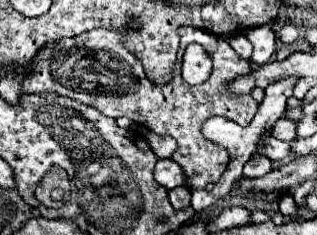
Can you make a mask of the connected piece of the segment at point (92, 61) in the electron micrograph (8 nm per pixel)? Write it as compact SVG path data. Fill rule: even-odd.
M184 27L180 33L180 49L174 65L174 81L162 85L150 83L144 73L144 65L138 57L124 47L124 33L120 29L92 29L80 33L78 37L56 41L56 45L48 45L48 49L40 51L36 57L36 67L24 79L24 93L58 93L70 99L76 99L84 105L96 107L106 117L128 117L134 123L146 125L154 133L172 135L178 141L178 151L174 153L174 161L182 167L182 171L190 177L190 187L204 189L208 183L216 183L220 175L226 171L230 161L228 151L224 147L212 143L202 135L202 125L212 115L224 115L230 121L246 127L258 111L258 103L248 97L228 97L228 93L220 93L224 81L238 77L240 73L248 73L250 61L236 55L236 51L220 37L214 37L208 31ZM198 41L212 57L214 69L208 81L202 85L188 85L180 77L182 53L188 43Z

